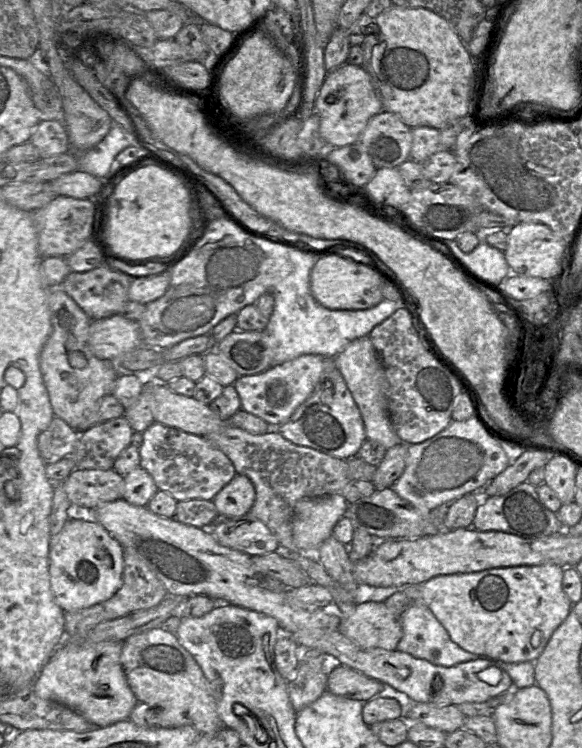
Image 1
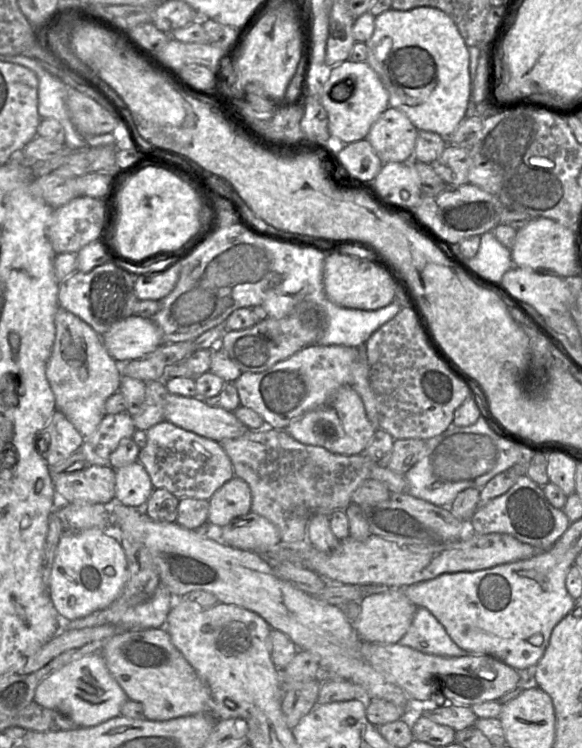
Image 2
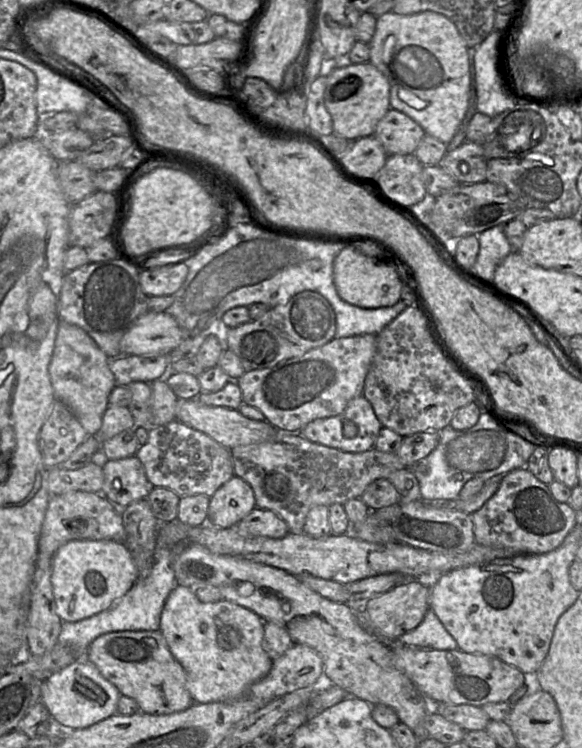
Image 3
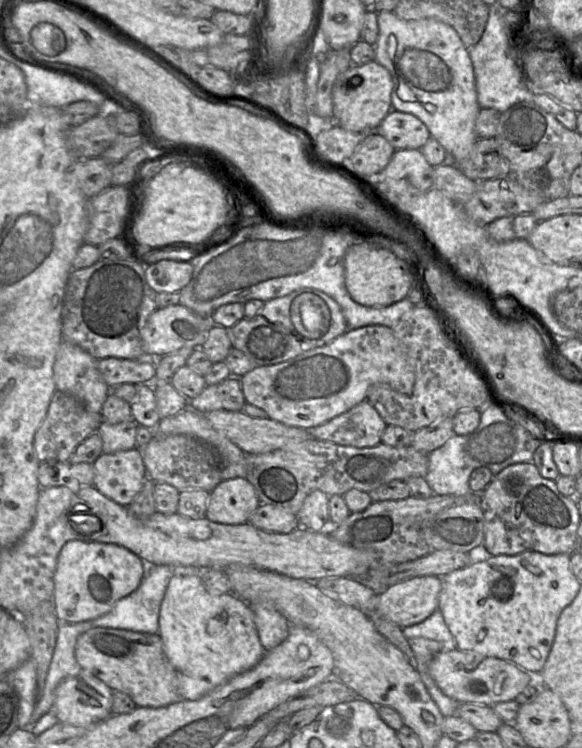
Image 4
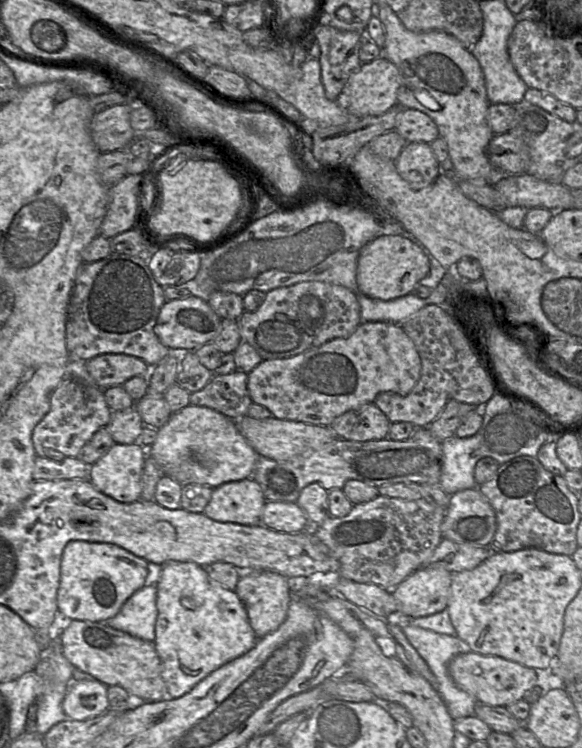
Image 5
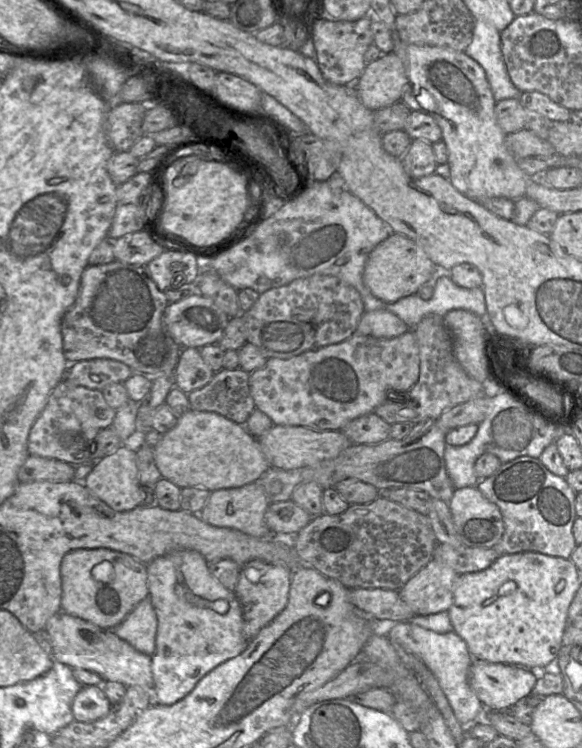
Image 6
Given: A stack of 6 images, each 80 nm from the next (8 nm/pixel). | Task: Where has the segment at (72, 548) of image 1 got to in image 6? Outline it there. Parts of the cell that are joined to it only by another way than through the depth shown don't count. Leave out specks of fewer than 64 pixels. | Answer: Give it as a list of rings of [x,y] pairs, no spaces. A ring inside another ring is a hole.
[[[107,548],[71,550],[61,561],[60,574],[61,611],[104,629],[113,629],[119,625],[139,602],[148,597],[146,564],[123,552]]]

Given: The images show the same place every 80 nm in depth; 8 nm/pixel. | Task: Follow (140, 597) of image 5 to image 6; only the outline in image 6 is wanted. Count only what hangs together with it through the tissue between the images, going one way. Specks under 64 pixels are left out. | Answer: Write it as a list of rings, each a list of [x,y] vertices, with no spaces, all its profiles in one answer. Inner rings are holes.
[[[146,597],[139,602],[139,604],[127,615],[127,617],[111,630],[116,636],[128,642],[137,651],[152,657],[155,651],[157,618],[150,598]]]

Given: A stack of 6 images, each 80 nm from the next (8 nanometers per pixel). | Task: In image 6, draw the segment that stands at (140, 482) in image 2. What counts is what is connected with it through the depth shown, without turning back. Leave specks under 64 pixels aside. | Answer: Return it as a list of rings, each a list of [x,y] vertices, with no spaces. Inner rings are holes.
[[[121,445],[113,453],[97,460],[85,478],[85,486],[90,492],[117,512],[132,510],[142,503],[135,450],[135,447]]]

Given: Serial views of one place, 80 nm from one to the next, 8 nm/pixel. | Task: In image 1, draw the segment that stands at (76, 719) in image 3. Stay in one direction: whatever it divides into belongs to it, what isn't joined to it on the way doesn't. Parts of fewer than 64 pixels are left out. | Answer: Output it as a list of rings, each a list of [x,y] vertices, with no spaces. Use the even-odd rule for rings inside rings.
[[[64,638],[36,677],[33,692],[41,699],[71,708],[94,727],[126,720],[138,700],[121,665],[121,651],[121,642],[86,643],[81,639]]]

